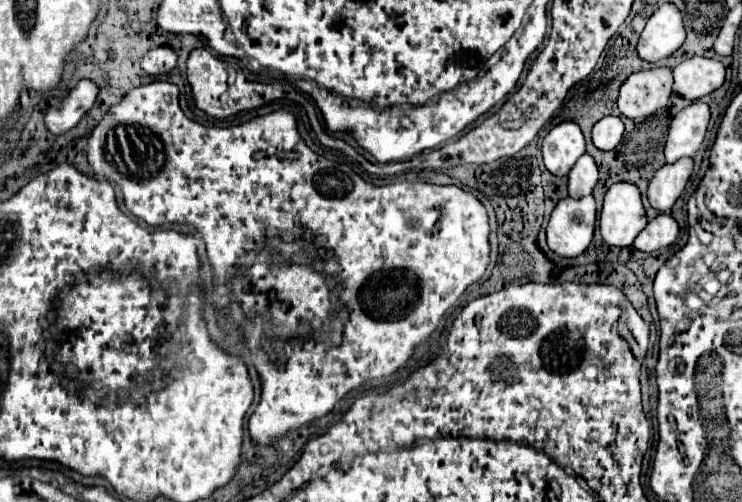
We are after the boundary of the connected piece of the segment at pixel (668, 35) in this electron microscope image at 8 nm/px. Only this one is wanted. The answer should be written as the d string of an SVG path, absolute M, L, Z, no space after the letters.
M662 3L648 19L638 39L638 55L648 63L670 57L686 39L680 11L672 3Z

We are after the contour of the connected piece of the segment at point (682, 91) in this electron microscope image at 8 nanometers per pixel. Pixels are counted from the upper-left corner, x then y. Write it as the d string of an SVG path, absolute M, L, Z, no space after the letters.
M690 57L674 67L672 91L688 101L696 101L724 83L724 65L716 59Z

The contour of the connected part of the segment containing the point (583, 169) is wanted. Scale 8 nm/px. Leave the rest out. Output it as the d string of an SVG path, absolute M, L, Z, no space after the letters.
M584 153L568 173L568 195L574 199L586 197L592 193L596 183L598 183L598 167L594 159L588 153Z

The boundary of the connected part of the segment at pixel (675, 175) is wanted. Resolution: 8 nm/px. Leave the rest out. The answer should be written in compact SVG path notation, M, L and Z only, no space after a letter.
M684 157L672 165L660 167L648 185L648 203L658 211L668 211L684 191L692 175L692 159Z

